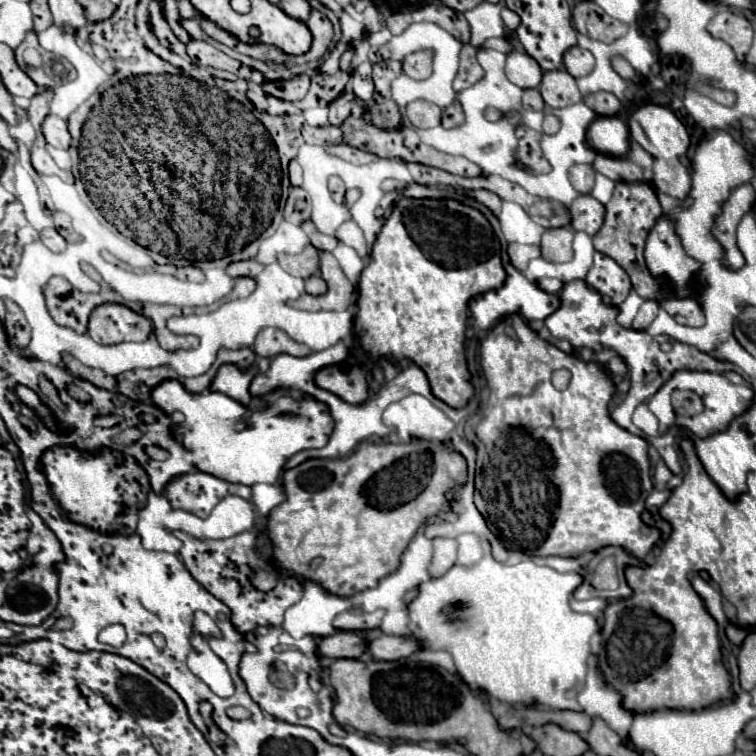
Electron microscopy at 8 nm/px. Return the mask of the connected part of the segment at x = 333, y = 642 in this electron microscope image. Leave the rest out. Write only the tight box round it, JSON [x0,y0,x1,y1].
[318,632,366,658]

